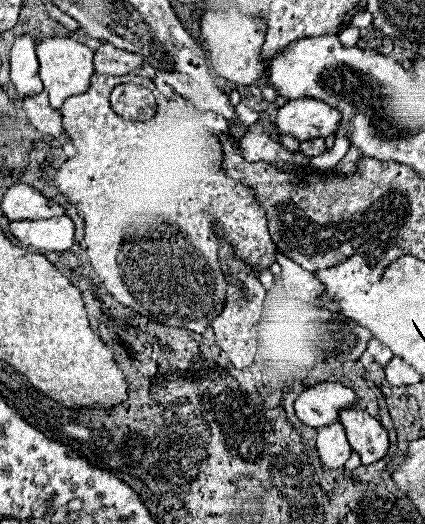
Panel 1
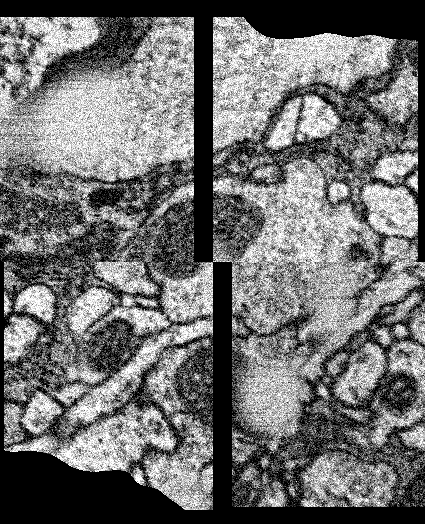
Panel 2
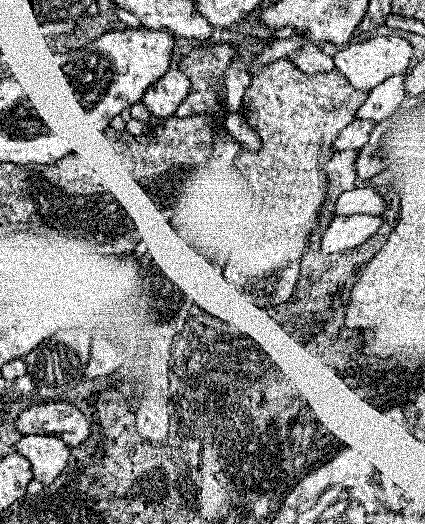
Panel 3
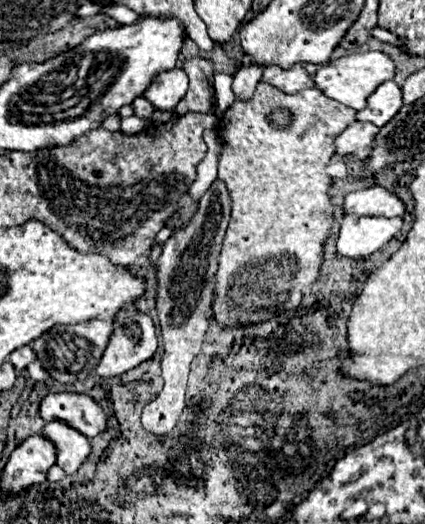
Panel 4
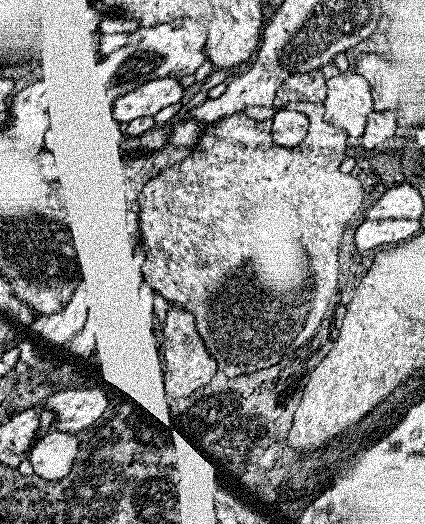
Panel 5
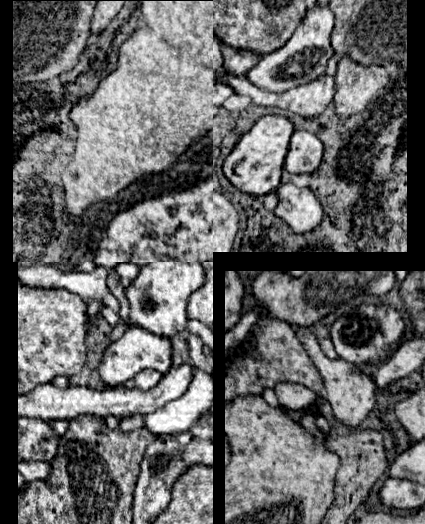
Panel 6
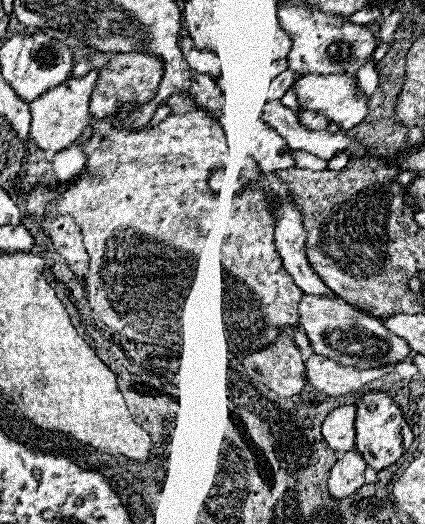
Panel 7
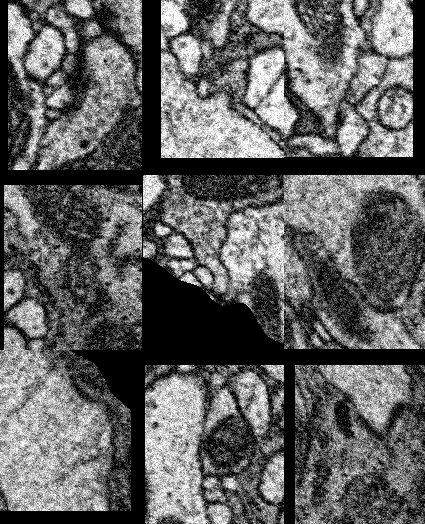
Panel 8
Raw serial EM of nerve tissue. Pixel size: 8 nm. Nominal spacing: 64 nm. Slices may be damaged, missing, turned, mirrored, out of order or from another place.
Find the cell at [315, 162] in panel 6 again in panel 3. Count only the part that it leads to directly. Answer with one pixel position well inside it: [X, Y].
[58, 419]

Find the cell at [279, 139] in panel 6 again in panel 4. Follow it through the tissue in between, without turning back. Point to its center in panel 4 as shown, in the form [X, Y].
[28, 465]

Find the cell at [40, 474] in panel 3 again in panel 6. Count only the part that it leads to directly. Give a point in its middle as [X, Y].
[301, 209]

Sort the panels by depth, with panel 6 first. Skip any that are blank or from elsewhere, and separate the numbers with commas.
6, 7, 2, 5, 1, 8, 4, 3

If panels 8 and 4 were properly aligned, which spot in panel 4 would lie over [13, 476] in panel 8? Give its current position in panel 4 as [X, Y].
[383, 284]

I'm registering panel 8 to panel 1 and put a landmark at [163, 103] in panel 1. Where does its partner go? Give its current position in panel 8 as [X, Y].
[379, 132]

